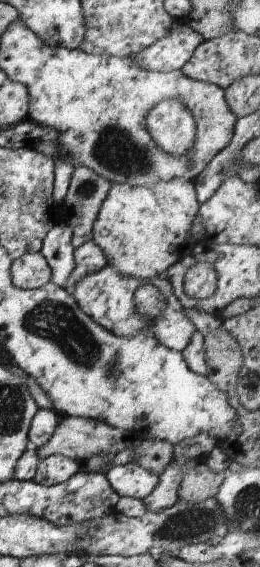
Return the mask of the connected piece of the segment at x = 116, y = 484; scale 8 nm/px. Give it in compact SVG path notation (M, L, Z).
M132 461L111 467L105 473L113 490L121 497L136 497L143 500L159 482L159 477Z

